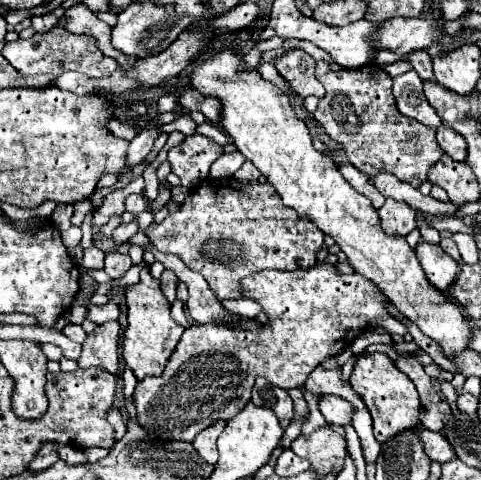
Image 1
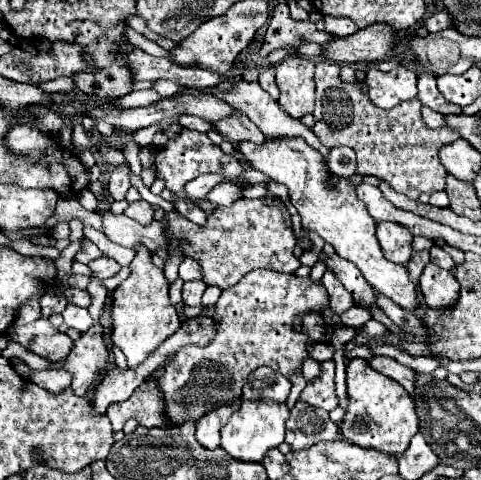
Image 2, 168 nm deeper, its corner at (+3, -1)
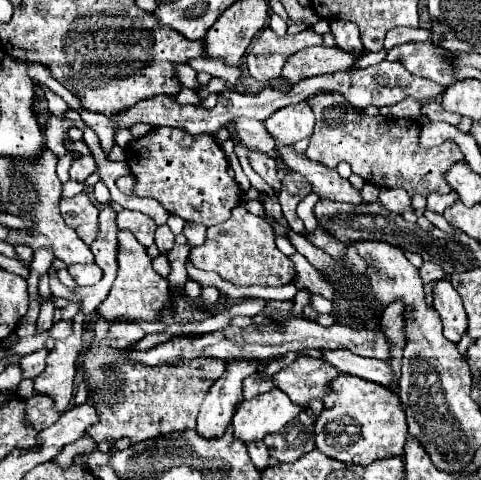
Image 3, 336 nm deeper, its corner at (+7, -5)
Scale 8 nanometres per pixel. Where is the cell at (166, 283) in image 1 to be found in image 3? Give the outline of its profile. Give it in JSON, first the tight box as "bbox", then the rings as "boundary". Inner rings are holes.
{"bbox":[155,226,175,256],"boundary":[[[159,226],[157,230],[155,230],[155,244],[157,244],[157,248],[159,248],[159,252],[163,254],[163,256],[167,256],[169,252],[171,252],[171,248],[175,246],[175,242],[173,242],[173,232],[171,232],[171,228],[169,226]]]}

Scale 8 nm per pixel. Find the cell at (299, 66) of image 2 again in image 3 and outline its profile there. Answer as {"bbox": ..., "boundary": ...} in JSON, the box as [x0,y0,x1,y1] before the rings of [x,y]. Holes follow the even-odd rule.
{"bbox":[265,100,315,144],"boundary":[[[305,100],[305,102],[283,106],[277,112],[273,112],[267,118],[265,128],[275,138],[277,144],[295,144],[301,138],[313,134],[313,124],[315,124],[313,110]]]}

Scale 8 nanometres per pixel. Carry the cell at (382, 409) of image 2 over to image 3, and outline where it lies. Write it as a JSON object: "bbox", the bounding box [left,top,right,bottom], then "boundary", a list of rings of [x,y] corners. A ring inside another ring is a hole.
{"bbox":[315,374,409,464],"boundary":[[[339,374],[331,382],[331,392],[323,398],[323,414],[315,420],[315,432],[315,444],[323,454],[351,464],[403,456],[409,434],[399,396],[385,386],[349,374]]]}

